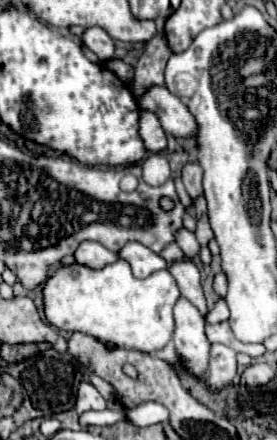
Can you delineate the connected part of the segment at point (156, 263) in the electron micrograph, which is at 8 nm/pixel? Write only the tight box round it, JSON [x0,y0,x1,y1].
[118,242,168,278]

